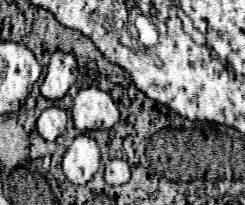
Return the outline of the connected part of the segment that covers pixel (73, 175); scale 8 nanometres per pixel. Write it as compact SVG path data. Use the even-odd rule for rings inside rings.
M80 134L74 138L74 142L68 146L62 170L66 178L74 184L86 184L100 166L100 148L94 138Z

